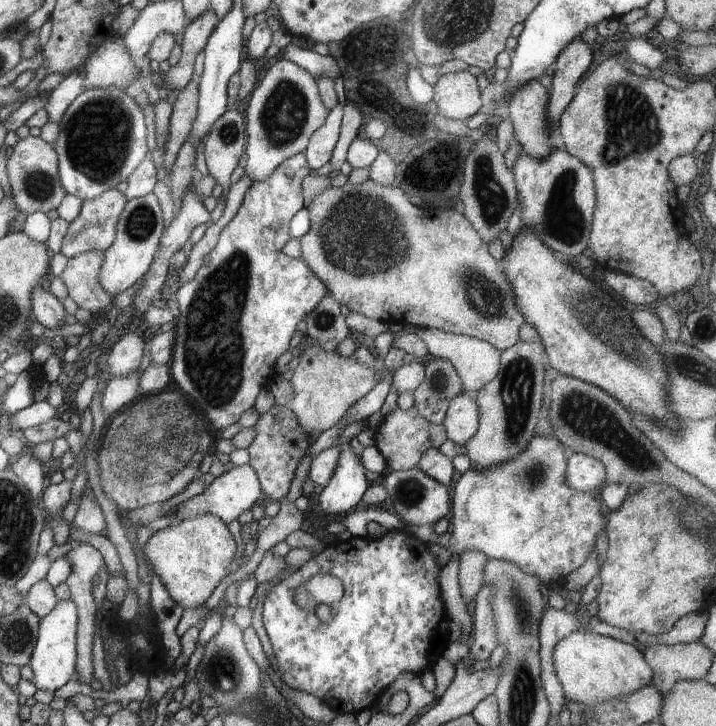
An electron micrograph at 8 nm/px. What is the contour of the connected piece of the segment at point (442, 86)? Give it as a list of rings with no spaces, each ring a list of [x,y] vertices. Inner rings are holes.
[[[467,71],[447,73],[437,78],[433,86],[432,103],[437,104],[439,115],[451,120],[466,121],[482,110],[477,80]]]

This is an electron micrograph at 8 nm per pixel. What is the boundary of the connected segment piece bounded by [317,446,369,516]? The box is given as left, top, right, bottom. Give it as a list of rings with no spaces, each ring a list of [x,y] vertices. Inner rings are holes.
[[[349,446],[347,450],[340,450],[336,470],[319,493],[317,505],[325,515],[349,514],[369,486],[365,477],[365,468],[359,456],[351,449]]]

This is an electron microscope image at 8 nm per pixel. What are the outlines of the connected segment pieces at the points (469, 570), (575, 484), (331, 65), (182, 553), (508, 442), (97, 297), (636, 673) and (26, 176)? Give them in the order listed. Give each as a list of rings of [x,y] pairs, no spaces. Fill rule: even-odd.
[[[465,550],[459,558],[457,584],[463,604],[474,600],[481,582],[483,582],[483,566],[488,558],[481,552]]]
[[[573,453],[565,462],[565,484],[577,492],[589,492],[604,486],[603,464],[580,453]]]
[[[289,43],[285,46],[284,54],[281,54],[281,58],[284,60],[291,60],[297,66],[303,68],[311,77],[331,78],[331,82],[339,76],[341,76],[341,70],[335,63],[335,60],[330,56],[319,56],[312,50],[307,48],[299,48],[295,44]]]
[[[197,514],[175,526],[161,528],[143,546],[147,562],[165,584],[169,596],[185,609],[205,603],[226,576],[235,549],[235,540],[227,525],[213,514]]]
[[[518,340],[500,352],[499,371],[495,377],[474,393],[479,412],[477,431],[464,445],[471,470],[487,470],[495,464],[515,458],[523,452],[534,436],[541,402],[543,402],[544,349],[540,342]]]
[[[99,250],[77,254],[67,260],[63,272],[58,276],[65,284],[67,296],[77,307],[95,314],[113,299],[107,292],[103,292],[97,282],[102,261],[103,254]]]
[[[582,629],[557,640],[551,650],[551,660],[564,698],[585,707],[594,703],[598,705],[613,696],[631,694],[651,683],[651,668],[637,648]]]
[[[31,136],[19,140],[8,150],[6,168],[13,204],[18,211],[27,216],[33,212],[47,213],[57,209],[66,193],[57,178],[57,154],[53,143],[47,144],[41,138]]]

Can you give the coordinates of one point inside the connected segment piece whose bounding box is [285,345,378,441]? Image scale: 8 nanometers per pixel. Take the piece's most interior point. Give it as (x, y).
(324, 384)

